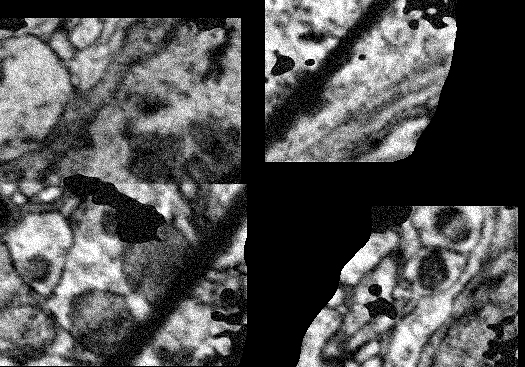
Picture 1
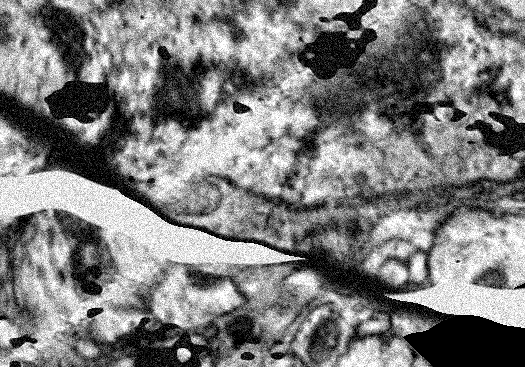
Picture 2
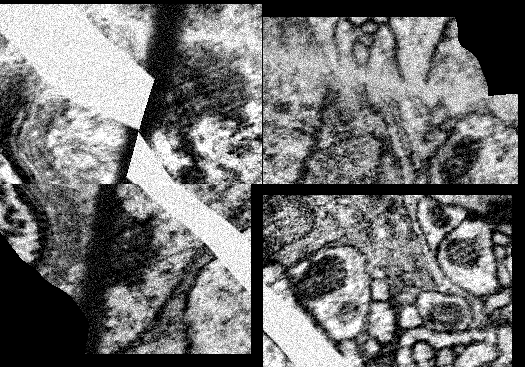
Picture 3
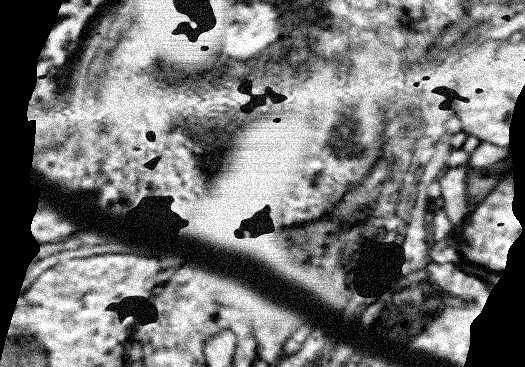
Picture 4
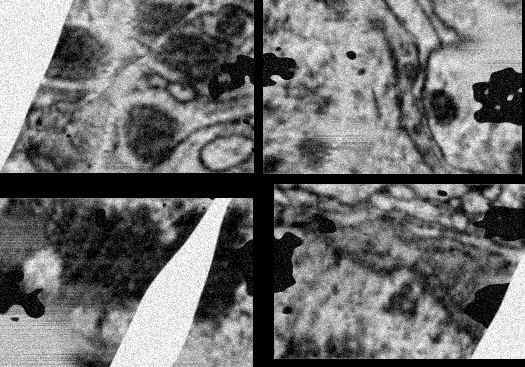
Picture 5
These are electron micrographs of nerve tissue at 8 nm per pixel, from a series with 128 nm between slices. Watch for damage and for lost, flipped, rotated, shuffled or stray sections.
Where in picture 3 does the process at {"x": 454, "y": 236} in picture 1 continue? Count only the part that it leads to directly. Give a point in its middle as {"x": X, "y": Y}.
{"x": 464, "y": 257}

